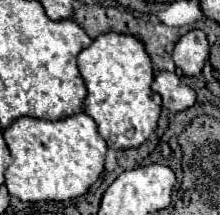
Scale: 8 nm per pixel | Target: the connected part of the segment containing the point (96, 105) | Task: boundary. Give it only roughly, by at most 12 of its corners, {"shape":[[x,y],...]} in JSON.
{"shape":[[104,33],[78,55],[86,113],[110,147],[140,147],[162,97],[144,43]]}

